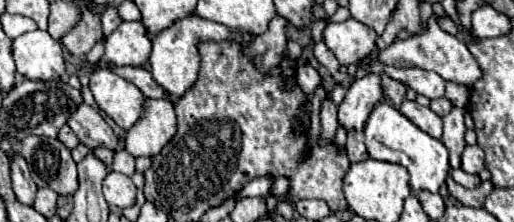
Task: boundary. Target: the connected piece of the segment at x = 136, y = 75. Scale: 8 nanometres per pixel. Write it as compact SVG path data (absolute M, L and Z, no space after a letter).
M110 67L110 69L116 71L120 77L136 83L136 87L140 87L140 91L146 97L150 97L150 99L168 99L166 89L162 89L154 81L154 77L152 77L152 73L148 69L144 69L144 67Z

